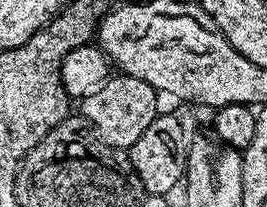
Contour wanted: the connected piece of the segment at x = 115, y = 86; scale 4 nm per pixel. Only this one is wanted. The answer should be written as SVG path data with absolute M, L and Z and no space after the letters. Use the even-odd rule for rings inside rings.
M114 75L104 83L104 87L100 87L100 91L96 91L96 95L81 98L80 113L89 121L98 137L104 139L104 143L128 151L132 143L136 143L136 139L144 135L145 129L152 124L152 119L158 117L160 112L158 100L160 100L158 90L152 88L144 79Z

